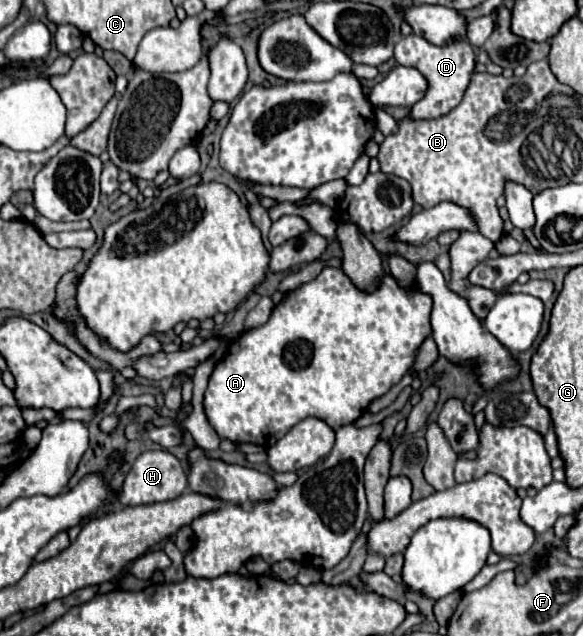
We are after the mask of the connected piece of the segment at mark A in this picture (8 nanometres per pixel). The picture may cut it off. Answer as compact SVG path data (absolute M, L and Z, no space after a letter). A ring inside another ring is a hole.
M325 267L319 277L291 293L287 293L287 299L283 303L279 303L273 313L271 313L271 319L257 327L257 329L251 329L247 331L245 335L241 335L227 351L227 355L215 365L213 373L211 373L211 379L209 379L209 387L205 391L205 401L203 401L203 407L205 407L205 415L209 419L209 423L213 425L213 429L217 431L217 435L221 439L229 439L233 443L255 443L255 445L261 445L261 447L271 447L273 443L277 443L293 425L297 425L299 421L303 421L305 417L319 417L319 419L325 419L333 429L339 429L347 423L353 423L355 419L359 419L363 415L363 411L367 409L367 405L385 395L393 385L397 385L401 381L401 377L407 373L407 369L413 365L413 359L415 359L415 353L419 349L419 345L423 343L423 339L427 335L431 335L431 325L429 325L429 313L431 313L431 299L429 295L423 295L419 293L417 289L413 289L411 293L403 291L397 281L389 275L383 275L381 279L381 285L377 287L377 291L373 293L363 293L363 291L357 291L357 287L353 287L351 279L341 271L341 269L335 269L335 267Z

